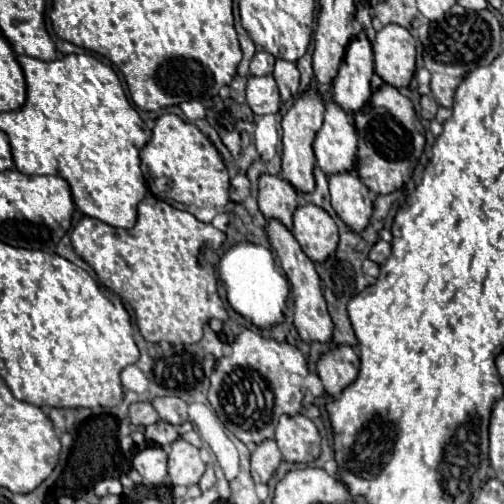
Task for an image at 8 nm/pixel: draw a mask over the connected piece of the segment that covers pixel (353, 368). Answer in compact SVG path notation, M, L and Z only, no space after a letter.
M339 346L333 352L321 356L317 374L333 398L337 398L359 376L359 356L349 346Z

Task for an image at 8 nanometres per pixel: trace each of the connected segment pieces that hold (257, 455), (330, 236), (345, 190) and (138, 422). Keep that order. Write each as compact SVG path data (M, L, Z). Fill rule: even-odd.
M275 440L261 442L255 452L251 454L251 476L257 484L267 484L271 476L277 472L279 464L283 462L281 450L277 448Z
M315 204L299 206L293 214L293 236L309 260L321 264L335 254L339 244L337 224Z
M355 172L329 176L331 206L337 216L349 226L351 232L359 234L369 226L373 214L373 202L365 184Z
M137 402L129 406L129 418L135 426L149 426L159 420L159 414L151 402Z

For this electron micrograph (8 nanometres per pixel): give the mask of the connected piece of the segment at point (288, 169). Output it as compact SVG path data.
M309 90L289 108L289 112L281 120L281 128L283 128L283 138L281 138L281 142L283 142L283 156L281 156L283 170L281 170L281 178L285 182L289 182L297 192L303 192L303 194L309 194L315 190L313 140L315 140L317 130L323 124L323 112L325 112L325 102L323 102L321 94L315 90Z

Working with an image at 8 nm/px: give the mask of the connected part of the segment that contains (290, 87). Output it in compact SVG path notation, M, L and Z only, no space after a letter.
M277 60L275 62L275 70L273 70L273 78L277 80L277 86L279 86L283 102L291 100L299 92L299 78L301 78L301 74L299 74L295 62Z

